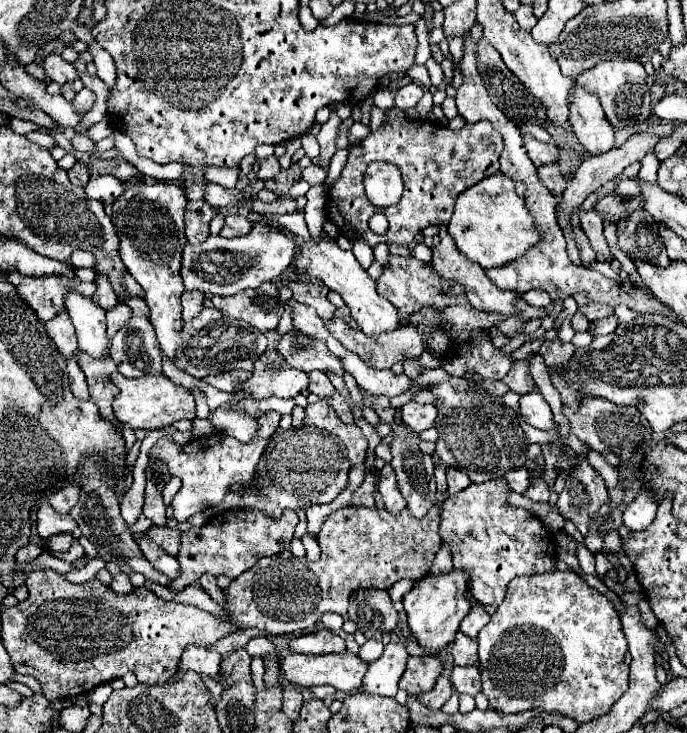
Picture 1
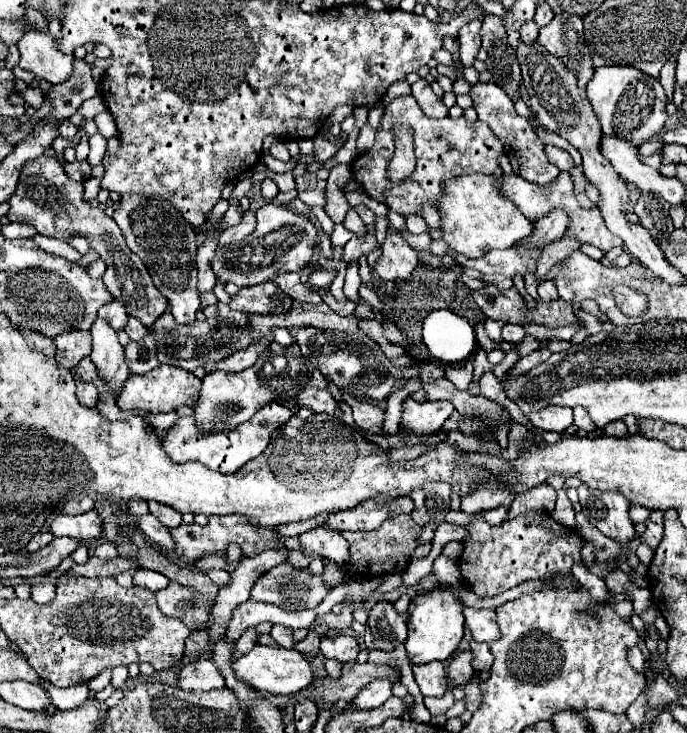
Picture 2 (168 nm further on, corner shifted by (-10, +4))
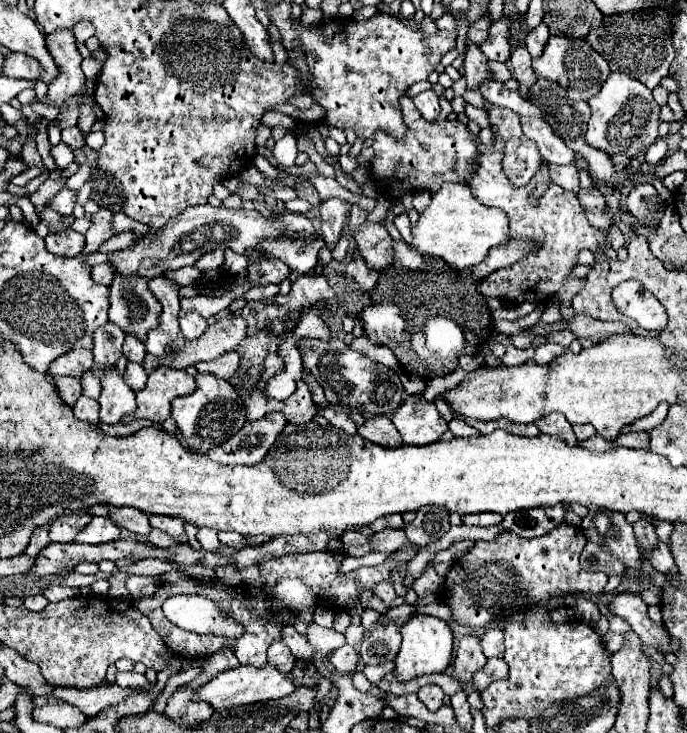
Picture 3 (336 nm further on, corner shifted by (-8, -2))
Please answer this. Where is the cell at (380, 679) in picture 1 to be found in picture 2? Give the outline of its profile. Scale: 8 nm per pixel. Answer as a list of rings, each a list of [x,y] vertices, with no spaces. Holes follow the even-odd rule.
[[[400,676],[374,680],[374,682],[370,682],[370,684],[352,700],[352,704],[354,704],[358,710],[380,708],[380,706],[392,696],[392,688],[394,688],[396,682],[400,682]]]

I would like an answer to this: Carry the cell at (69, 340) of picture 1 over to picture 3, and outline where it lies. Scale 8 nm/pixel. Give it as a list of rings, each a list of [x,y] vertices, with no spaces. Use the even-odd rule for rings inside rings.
[[[72,350],[60,356],[50,366],[52,376],[82,376],[86,370],[92,368],[92,352],[90,350]]]

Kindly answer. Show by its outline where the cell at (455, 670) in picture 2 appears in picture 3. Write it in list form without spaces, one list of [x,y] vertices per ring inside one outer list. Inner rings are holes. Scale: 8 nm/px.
[[[464,636],[454,656],[454,676],[460,680],[470,680],[472,674],[480,670],[484,664],[486,664],[486,656],[482,654],[480,638]]]

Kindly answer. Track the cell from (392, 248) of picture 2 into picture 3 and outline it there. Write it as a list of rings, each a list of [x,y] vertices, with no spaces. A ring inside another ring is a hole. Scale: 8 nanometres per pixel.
[[[364,222],[354,232],[350,232],[350,236],[356,240],[358,250],[362,252],[362,256],[370,268],[382,270],[382,268],[390,266],[392,238],[380,222]]]

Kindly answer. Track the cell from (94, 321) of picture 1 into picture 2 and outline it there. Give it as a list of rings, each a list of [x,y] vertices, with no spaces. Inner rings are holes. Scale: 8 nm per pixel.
[[[96,318],[92,324],[92,362],[98,368],[98,374],[110,382],[114,394],[120,394],[122,384],[128,378],[128,366],[124,362],[124,348],[118,342],[118,334],[110,328],[108,320]]]

